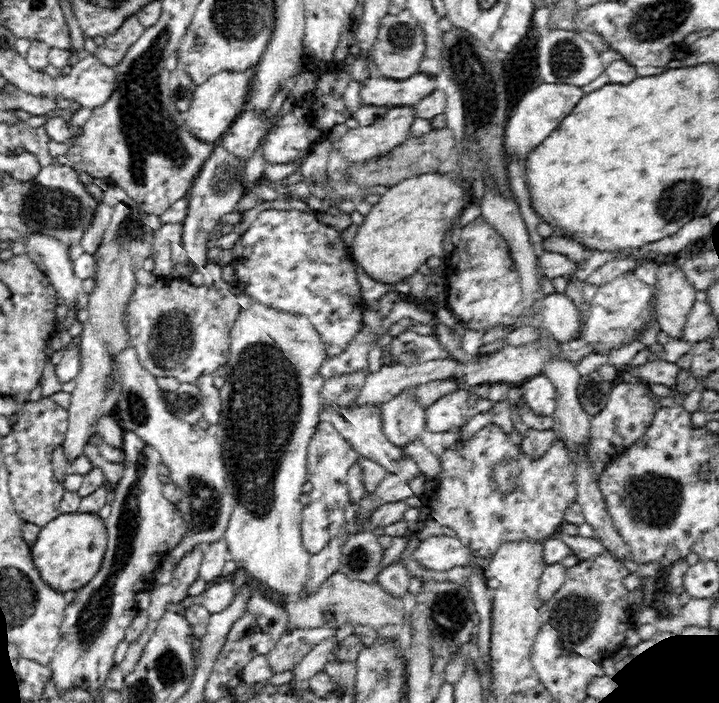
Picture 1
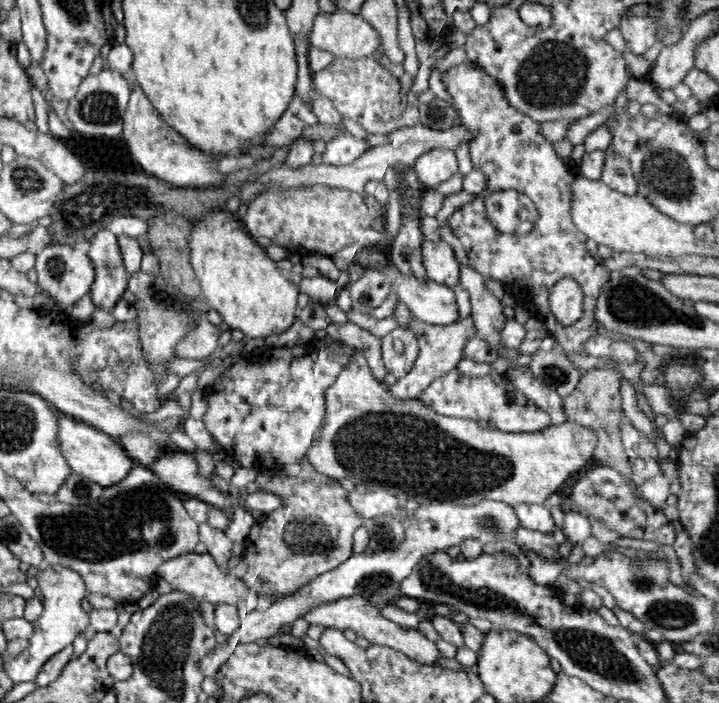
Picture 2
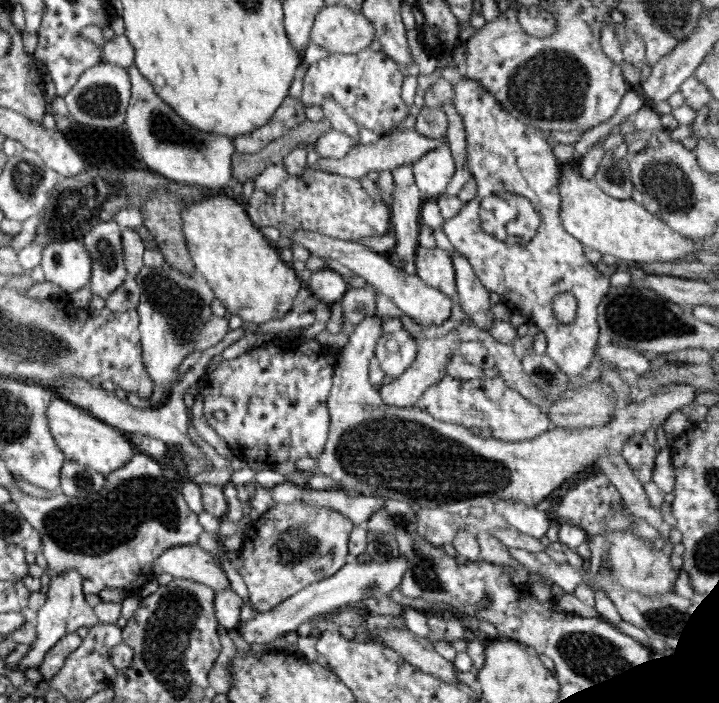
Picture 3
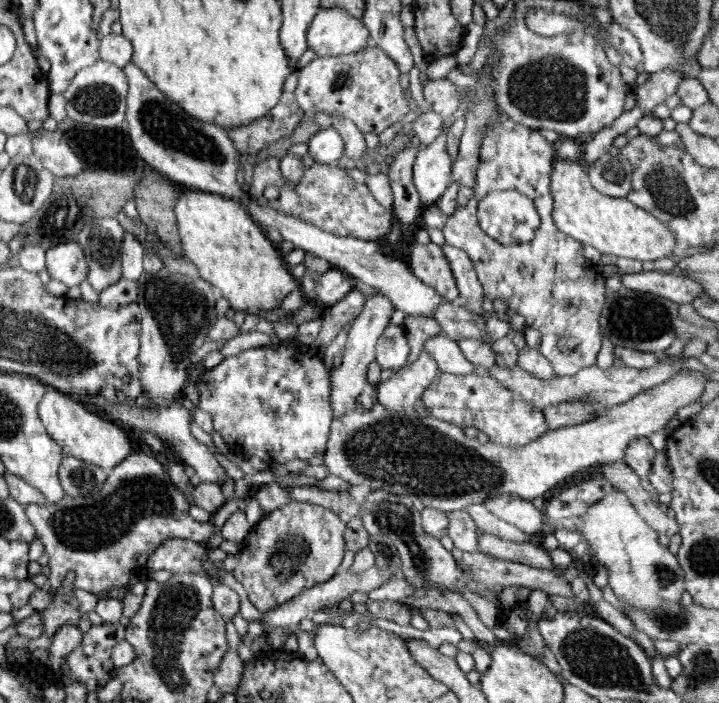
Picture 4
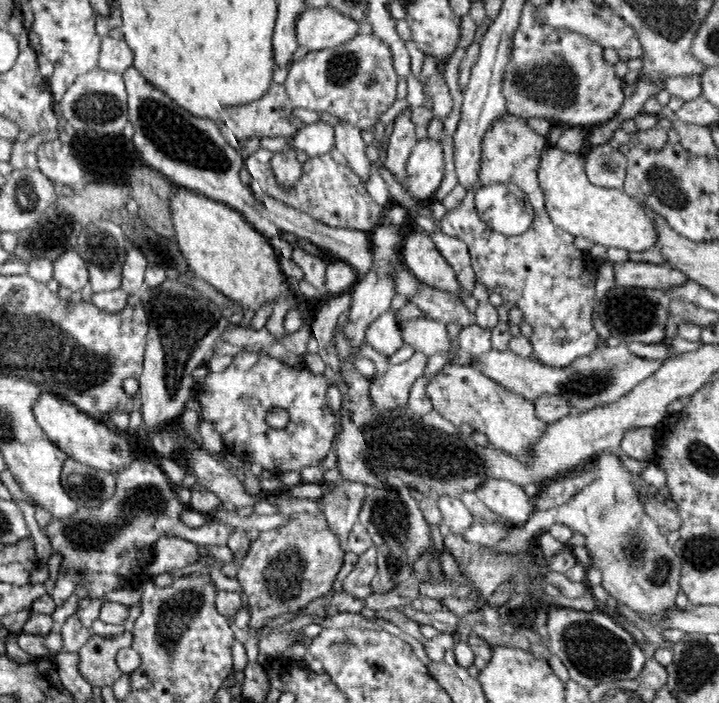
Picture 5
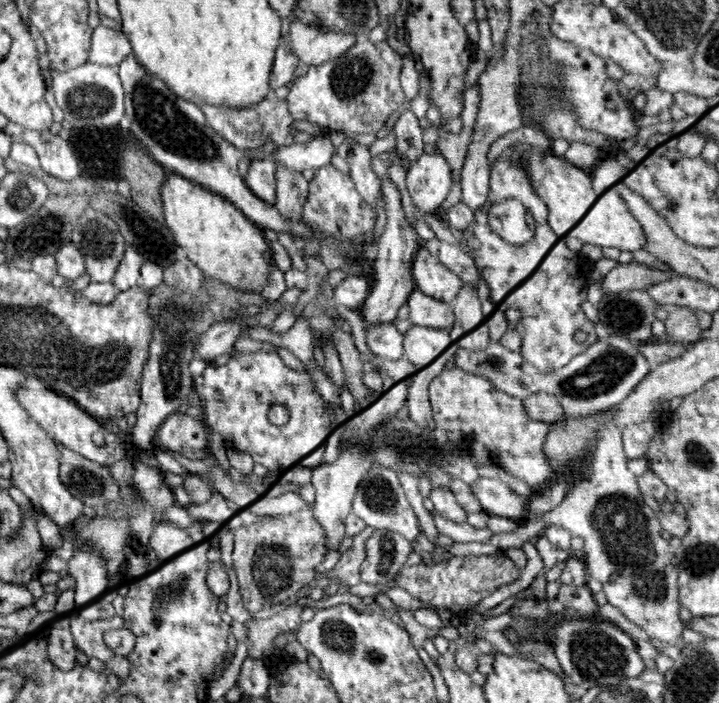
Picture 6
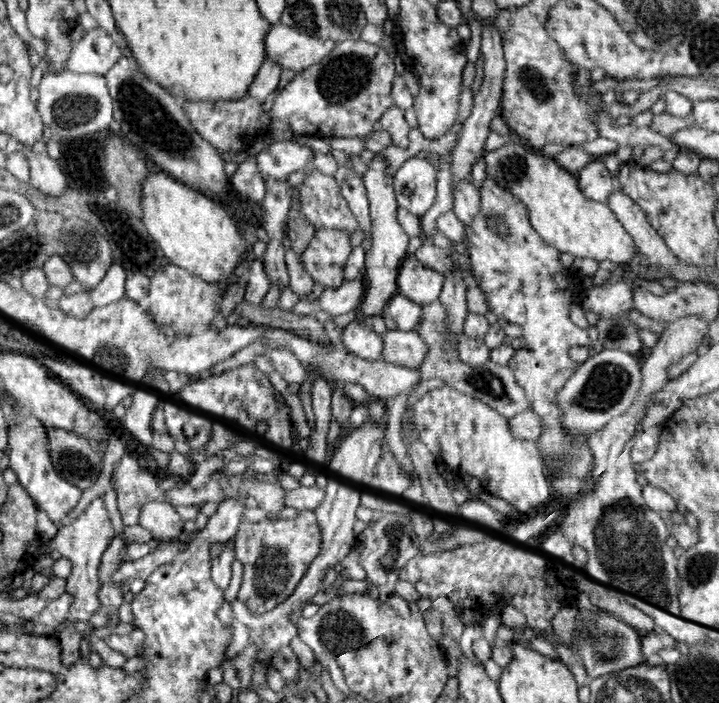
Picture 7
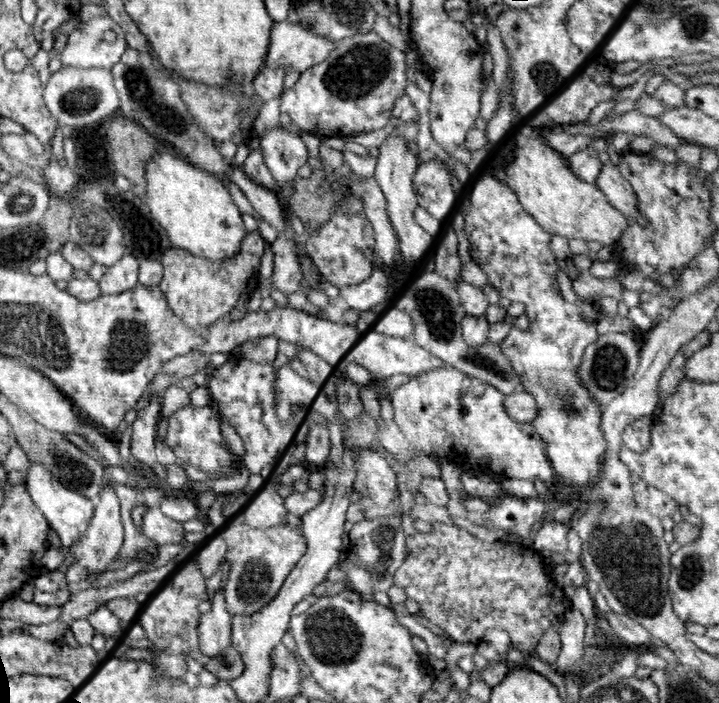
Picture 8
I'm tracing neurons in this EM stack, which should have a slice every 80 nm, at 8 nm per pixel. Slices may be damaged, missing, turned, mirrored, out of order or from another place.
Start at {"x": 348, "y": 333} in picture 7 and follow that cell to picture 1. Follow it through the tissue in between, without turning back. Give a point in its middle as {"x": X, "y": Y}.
{"x": 341, "y": 390}

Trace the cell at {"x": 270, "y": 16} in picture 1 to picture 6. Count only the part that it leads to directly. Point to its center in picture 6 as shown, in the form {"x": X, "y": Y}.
{"x": 34, "y": 455}

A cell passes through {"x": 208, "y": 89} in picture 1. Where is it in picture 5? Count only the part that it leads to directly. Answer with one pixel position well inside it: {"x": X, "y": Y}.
{"x": 86, "y": 440}

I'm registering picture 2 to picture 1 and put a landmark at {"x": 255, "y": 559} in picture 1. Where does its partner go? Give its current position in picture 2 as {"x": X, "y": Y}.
{"x": 546, "y": 482}

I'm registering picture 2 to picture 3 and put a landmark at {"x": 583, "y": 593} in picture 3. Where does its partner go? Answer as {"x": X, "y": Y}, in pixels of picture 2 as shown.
{"x": 585, "y": 586}

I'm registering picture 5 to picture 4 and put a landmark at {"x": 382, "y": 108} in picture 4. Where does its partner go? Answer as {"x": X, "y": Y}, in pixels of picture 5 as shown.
{"x": 379, "y": 100}

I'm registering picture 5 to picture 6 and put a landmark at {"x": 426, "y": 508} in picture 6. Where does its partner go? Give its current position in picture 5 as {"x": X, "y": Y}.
{"x": 427, "y": 505}

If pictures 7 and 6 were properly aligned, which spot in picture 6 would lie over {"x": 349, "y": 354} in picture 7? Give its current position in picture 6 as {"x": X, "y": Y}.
{"x": 363, "y": 345}

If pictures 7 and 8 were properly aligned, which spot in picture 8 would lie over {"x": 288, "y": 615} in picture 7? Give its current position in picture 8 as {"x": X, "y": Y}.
{"x": 278, "y": 614}

